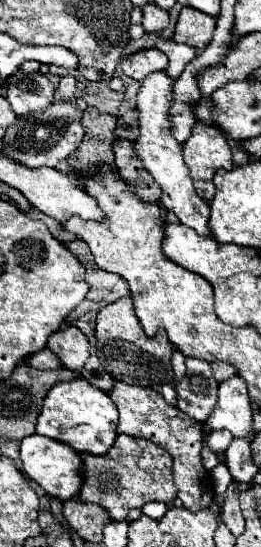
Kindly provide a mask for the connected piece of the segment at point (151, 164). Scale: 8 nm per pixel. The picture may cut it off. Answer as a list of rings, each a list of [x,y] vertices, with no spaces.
[[[151,72],[141,80],[141,88],[137,94],[137,110],[141,114],[139,120],[139,138],[135,142],[139,158],[143,160],[147,172],[155,178],[155,182],[161,186],[161,204],[177,214],[179,222],[193,228],[201,236],[211,236],[209,232],[209,204],[201,200],[193,190],[193,180],[189,176],[189,170],[183,162],[183,146],[173,138],[171,134],[171,122],[169,122],[169,104],[173,100],[173,80],[167,76],[167,72]]]

